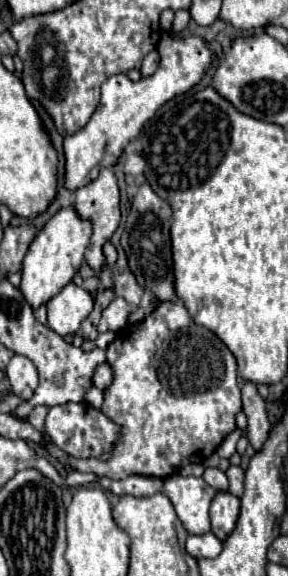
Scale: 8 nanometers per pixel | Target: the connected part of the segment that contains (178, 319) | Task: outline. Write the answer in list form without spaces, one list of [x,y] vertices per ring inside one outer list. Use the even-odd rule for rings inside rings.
[[[161,302],[145,320],[119,330],[117,338],[107,346],[107,362],[113,368],[113,382],[105,390],[101,410],[105,416],[121,424],[123,438],[117,444],[113,458],[107,462],[77,460],[61,452],[55,444],[49,444],[47,452],[59,462],[69,462],[79,472],[93,472],[111,480],[125,480],[133,474],[167,478],[185,464],[205,462],[213,452],[217,452],[223,438],[235,430],[235,414],[241,410],[237,360],[209,328],[193,322],[181,302]]]

